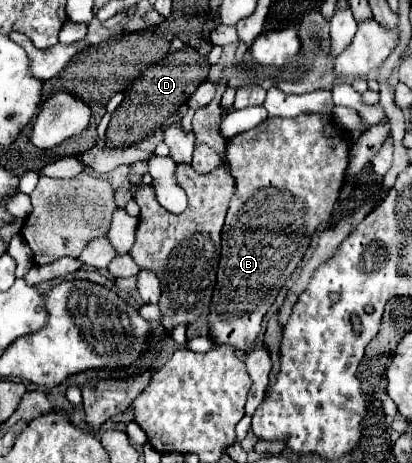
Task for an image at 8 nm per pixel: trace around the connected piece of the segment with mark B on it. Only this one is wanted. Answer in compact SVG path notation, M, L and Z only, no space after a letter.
M299 114L297 118L267 118L263 124L247 130L247 132L239 132L231 138L225 138L225 152L227 152L227 164L231 168L231 174L235 178L235 194L231 198L231 204L229 204L229 212L227 212L227 218L225 218L225 226L223 226L223 232L221 232L221 262L219 262L219 270L217 270L217 284L215 284L215 292L213 292L213 302L211 302L211 308L209 308L209 326L211 326L211 336L215 342L219 344L231 344L239 350L251 350L253 344L255 344L255 338L261 330L261 322L263 322L263 316L267 314L267 310L271 308L271 304L275 302L279 290L283 288L283 284L291 278L293 270L297 268L297 264L303 260L307 248L309 248L309 242L311 242L311 236L313 232L321 226L321 224L327 224L329 218L331 218L331 212L333 212L333 206L335 206L335 200L337 200L337 194L339 190L343 188L345 184L345 172L347 172L347 166L349 166L349 156L351 156L351 138L349 138L349 132L333 132L331 136L325 136L325 126L327 124L335 124L333 120L327 120L323 114Z

